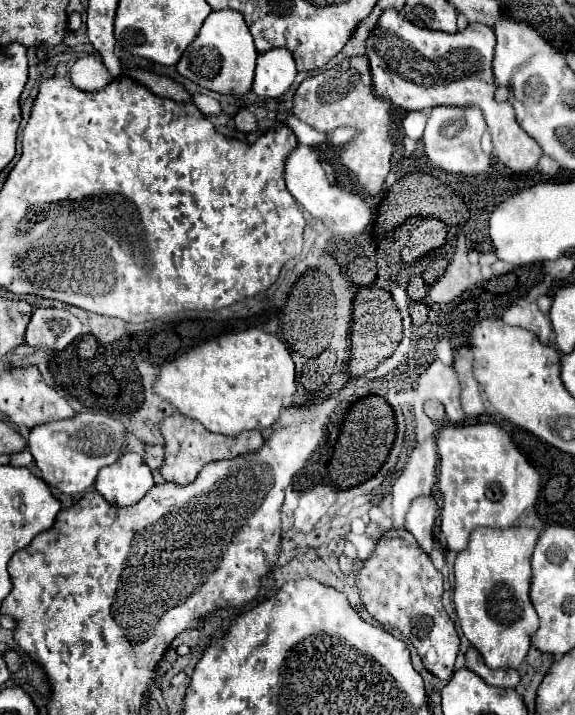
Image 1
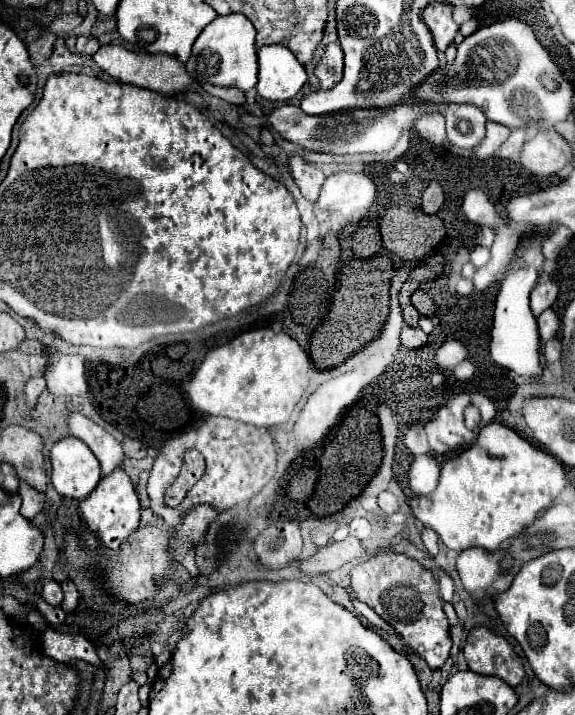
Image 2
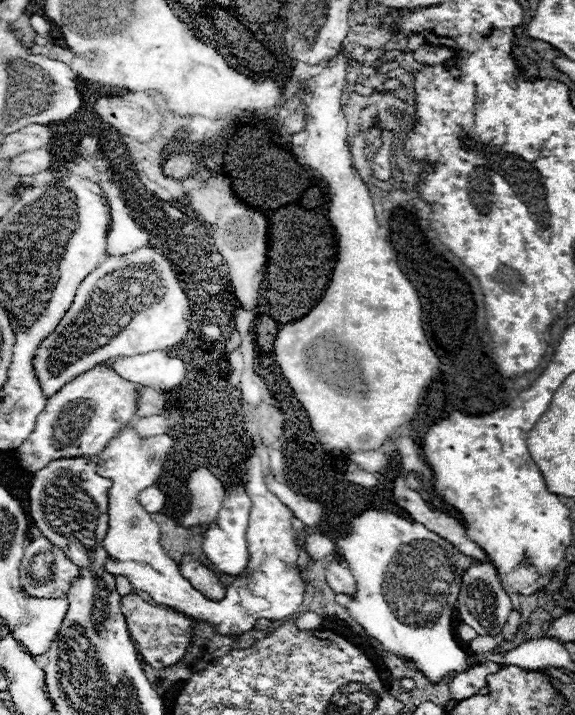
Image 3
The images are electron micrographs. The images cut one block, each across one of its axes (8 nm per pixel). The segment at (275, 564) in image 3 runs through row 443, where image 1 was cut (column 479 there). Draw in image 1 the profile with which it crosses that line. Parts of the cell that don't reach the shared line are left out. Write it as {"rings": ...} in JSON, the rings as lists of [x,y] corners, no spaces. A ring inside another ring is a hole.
{"rings":[[[436,106],[428,116],[426,130],[424,130],[424,150],[430,162],[442,170],[454,174],[488,174],[492,170],[490,154],[484,154],[480,148],[480,138],[486,130],[484,116],[478,108],[446,108]],[[454,116],[460,116],[460,120]]]}

